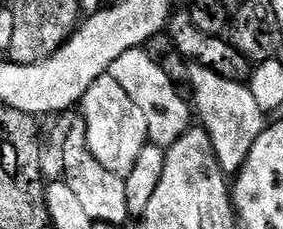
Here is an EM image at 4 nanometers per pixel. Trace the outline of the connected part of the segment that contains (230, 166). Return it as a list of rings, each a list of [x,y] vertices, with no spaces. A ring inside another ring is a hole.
[[[191,64],[189,70],[191,71],[191,92],[195,95],[195,100],[193,99],[194,115],[201,127],[209,134],[209,138],[213,142],[215,157],[223,173],[237,174],[245,166],[245,162],[249,158],[249,150],[253,150],[257,138],[261,138],[265,127],[265,121],[263,121],[265,113],[261,110],[261,106],[257,106],[247,84],[234,84],[217,74],[213,74],[213,70],[205,70],[196,64]]]

